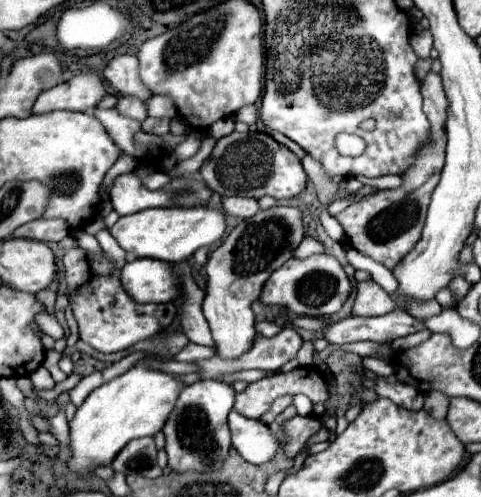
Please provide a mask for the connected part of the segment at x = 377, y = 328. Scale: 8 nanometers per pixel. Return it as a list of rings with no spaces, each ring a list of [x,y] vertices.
[[[396,309],[380,317],[346,317],[336,323],[330,323],[322,329],[322,335],[328,343],[352,343],[352,341],[378,341],[392,343],[398,337],[410,335],[424,329],[420,321],[408,315],[402,309]]]

